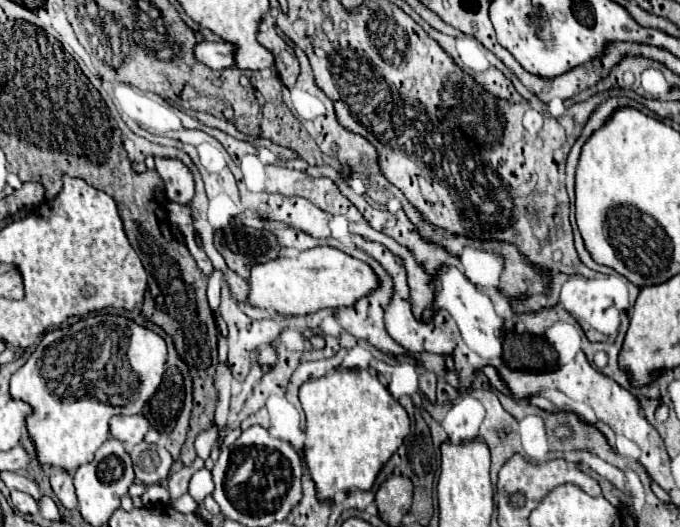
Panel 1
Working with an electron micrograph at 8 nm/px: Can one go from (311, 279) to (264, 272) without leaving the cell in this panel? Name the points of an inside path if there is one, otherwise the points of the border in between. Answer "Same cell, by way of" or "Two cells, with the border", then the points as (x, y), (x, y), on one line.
Same cell, by way of (288, 278)

